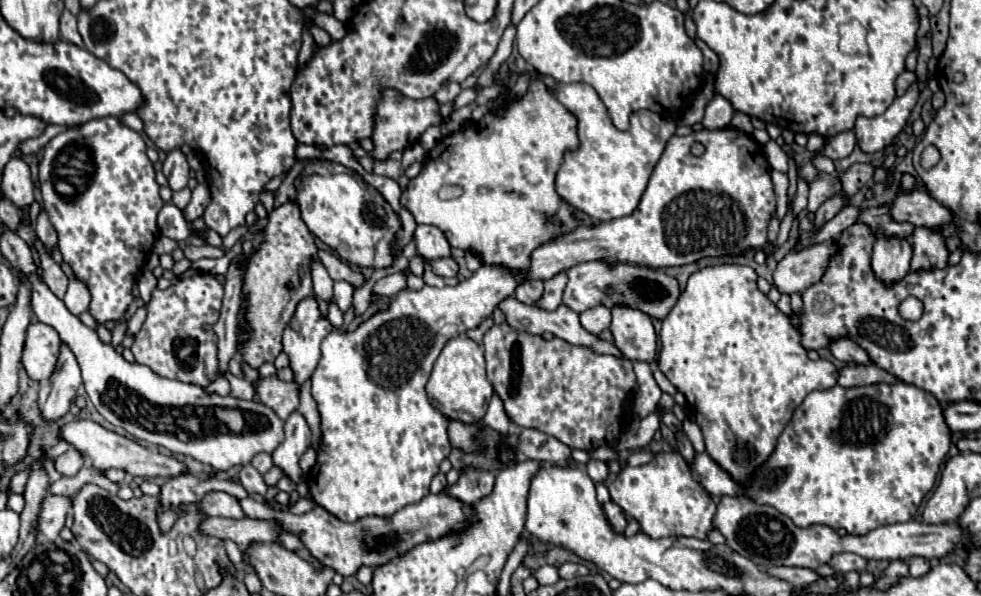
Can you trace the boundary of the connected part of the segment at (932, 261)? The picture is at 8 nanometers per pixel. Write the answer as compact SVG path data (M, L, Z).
M914 228L912 236L914 256L912 256L912 270L930 270L930 268L944 268L948 264L948 248L946 238L940 228Z

